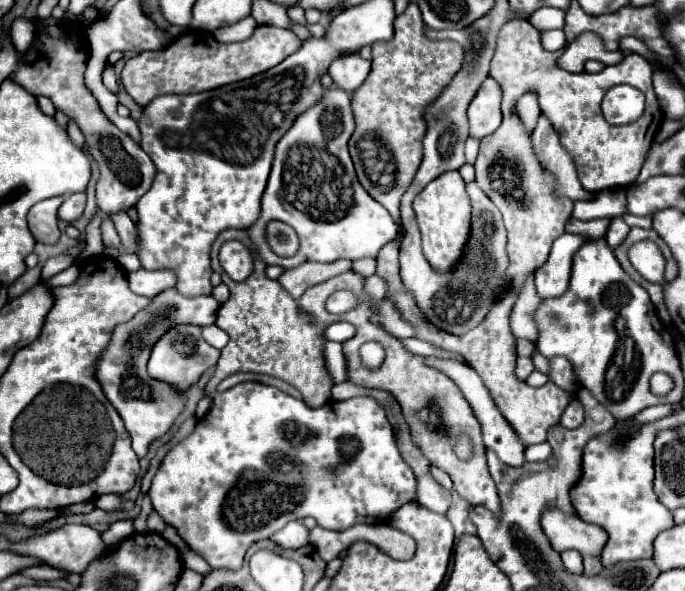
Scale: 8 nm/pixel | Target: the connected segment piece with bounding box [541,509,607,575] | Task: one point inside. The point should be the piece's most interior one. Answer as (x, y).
(565, 531)

